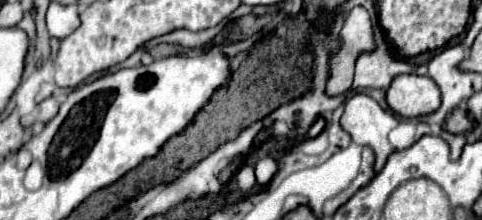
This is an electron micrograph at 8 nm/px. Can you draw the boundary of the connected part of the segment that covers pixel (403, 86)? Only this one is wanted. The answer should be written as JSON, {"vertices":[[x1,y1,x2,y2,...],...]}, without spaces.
{"vertices":[[398,75,388,89,388,107,402,117,430,115,440,107,440,89,430,77]]}

